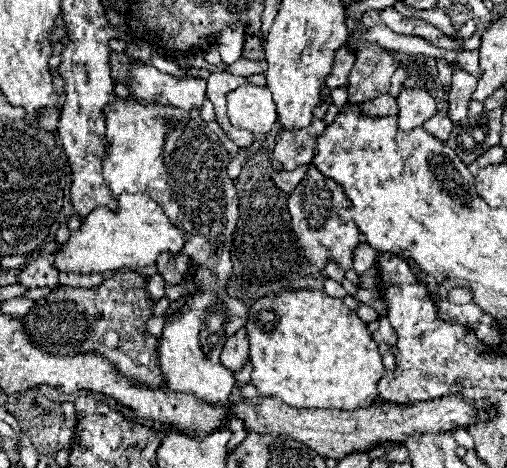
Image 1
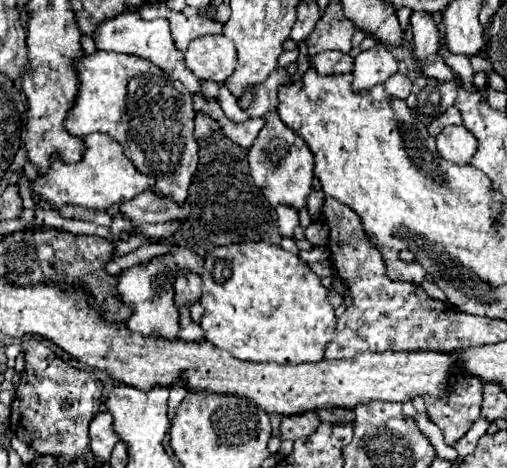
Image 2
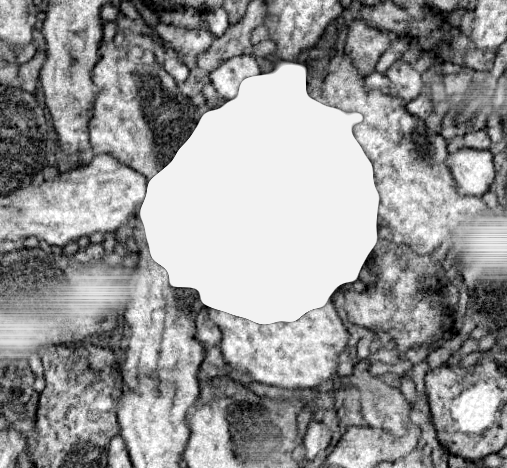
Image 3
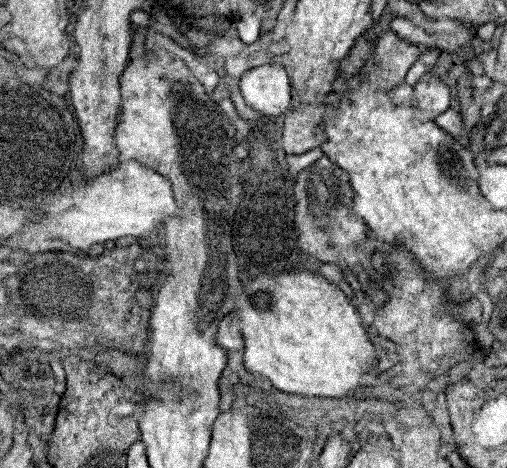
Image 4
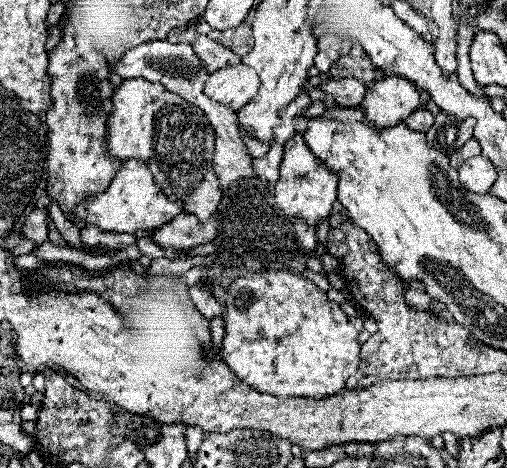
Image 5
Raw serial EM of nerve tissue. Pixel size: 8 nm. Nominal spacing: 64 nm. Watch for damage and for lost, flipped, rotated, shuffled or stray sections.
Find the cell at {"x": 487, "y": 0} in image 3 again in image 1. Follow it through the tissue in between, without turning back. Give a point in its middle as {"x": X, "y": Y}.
{"x": 499, "y": 45}

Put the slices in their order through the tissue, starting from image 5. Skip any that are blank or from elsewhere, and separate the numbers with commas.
5, 2, 1, 4, 3

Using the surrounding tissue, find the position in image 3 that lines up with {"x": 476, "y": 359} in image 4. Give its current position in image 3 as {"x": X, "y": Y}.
{"x": 454, "y": 345}

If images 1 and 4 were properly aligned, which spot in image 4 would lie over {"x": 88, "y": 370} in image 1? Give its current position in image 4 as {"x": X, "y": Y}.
{"x": 81, "y": 337}

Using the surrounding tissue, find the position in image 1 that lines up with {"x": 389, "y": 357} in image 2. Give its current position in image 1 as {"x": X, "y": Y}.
{"x": 441, "y": 401}

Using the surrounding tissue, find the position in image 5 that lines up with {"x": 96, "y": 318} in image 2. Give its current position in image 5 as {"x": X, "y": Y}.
{"x": 117, "y": 343}

